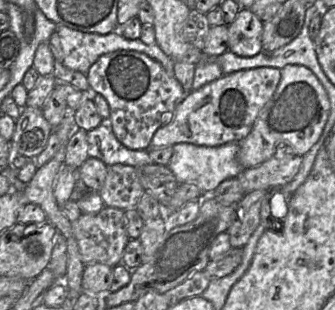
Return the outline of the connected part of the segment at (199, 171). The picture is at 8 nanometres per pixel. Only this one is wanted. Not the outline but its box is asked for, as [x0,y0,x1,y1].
[167,142,245,195]

